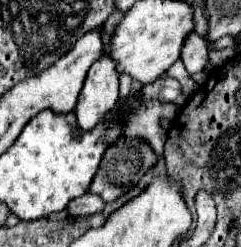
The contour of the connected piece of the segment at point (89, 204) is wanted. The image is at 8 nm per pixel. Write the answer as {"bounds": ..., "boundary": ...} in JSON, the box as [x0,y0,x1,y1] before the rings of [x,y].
{"bounds":[66,193,104,215],"boundary":[[[86,193],[84,197],[76,197],[76,201],[70,201],[66,211],[68,215],[88,215],[88,213],[100,213],[104,207],[104,201],[98,195]]]}

